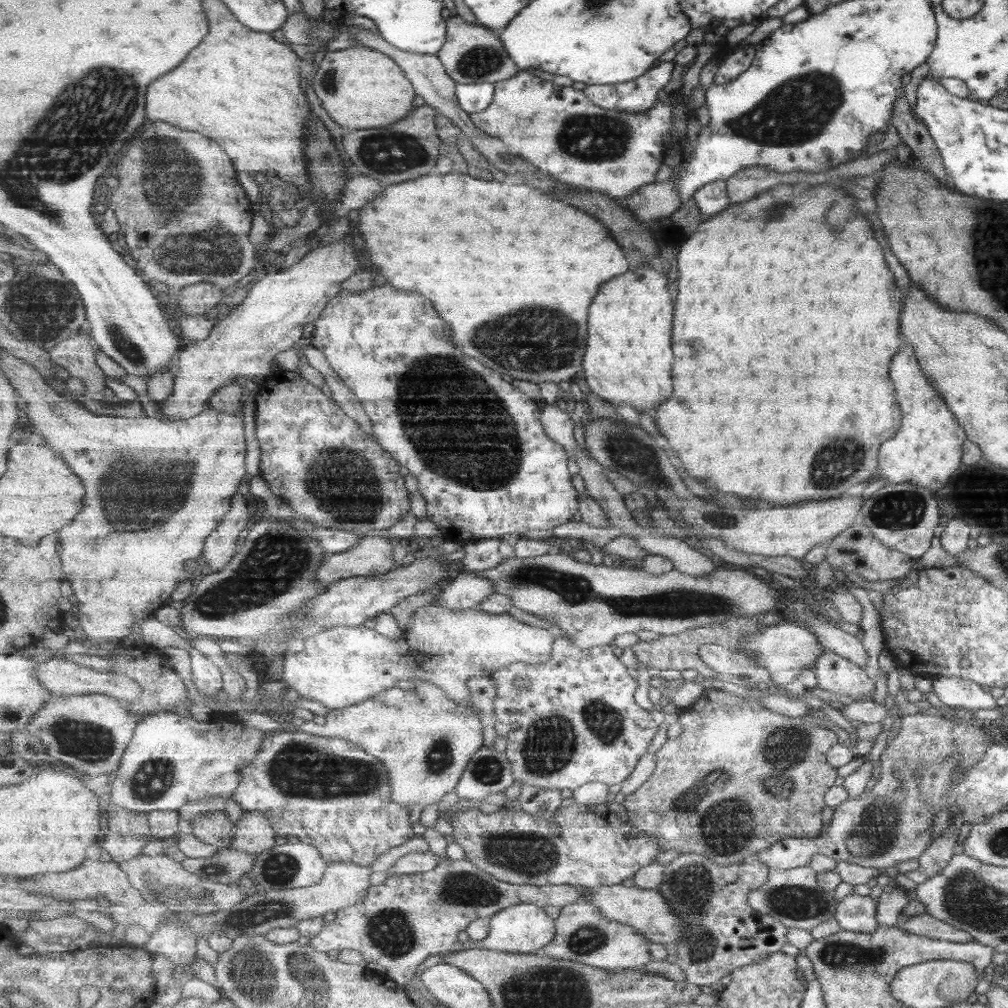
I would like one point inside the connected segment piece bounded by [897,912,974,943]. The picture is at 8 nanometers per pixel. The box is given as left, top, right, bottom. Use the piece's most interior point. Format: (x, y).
(924, 924)

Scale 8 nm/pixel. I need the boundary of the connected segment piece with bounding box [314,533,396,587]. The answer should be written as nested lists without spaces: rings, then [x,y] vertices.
[[[385,533],[364,537],[358,545],[341,553],[330,553],[318,569],[314,580],[330,586],[342,579],[386,574],[396,566],[396,541]]]

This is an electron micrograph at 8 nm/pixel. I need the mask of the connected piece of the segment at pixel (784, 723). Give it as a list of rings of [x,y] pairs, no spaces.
[[[716,689],[708,692],[704,691],[701,697],[692,706],[686,708],[684,714],[680,715],[680,723],[684,729],[682,736],[668,740],[655,754],[657,768],[654,774],[635,793],[627,795],[624,802],[624,805],[628,808],[628,822],[635,827],[635,836],[645,833],[655,837],[655,842],[660,844],[664,850],[680,850],[682,853],[702,854],[702,856],[720,864],[720,866],[730,866],[730,864],[754,859],[756,854],[766,850],[772,843],[788,838],[817,838],[826,828],[822,823],[822,808],[825,807],[824,795],[831,786],[834,786],[834,780],[837,777],[837,769],[828,764],[826,756],[830,748],[840,742],[835,732],[802,721],[800,717],[789,718],[770,712],[759,701],[753,700],[751,697],[748,699],[739,698],[730,692],[717,691]]]

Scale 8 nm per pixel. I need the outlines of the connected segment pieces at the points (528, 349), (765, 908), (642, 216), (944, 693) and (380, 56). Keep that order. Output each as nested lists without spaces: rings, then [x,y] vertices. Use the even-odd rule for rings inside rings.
[[[430,173],[420,178],[409,180],[394,186],[388,186],[378,198],[372,199],[368,206],[360,212],[358,231],[366,242],[368,258],[372,264],[380,270],[382,276],[390,280],[390,284],[398,290],[406,292],[420,292],[422,296],[430,298],[436,306],[436,310],[442,314],[442,318],[450,324],[454,344],[464,352],[470,354],[486,366],[502,372],[504,376],[510,374],[514,379],[530,380],[530,382],[560,382],[573,381],[580,370],[585,370],[586,348],[588,348],[588,316],[590,316],[590,304],[598,296],[600,288],[616,278],[618,274],[626,274],[630,271],[630,262],[626,258],[625,247],[612,236],[611,230],[606,228],[598,218],[586,211],[574,208],[572,204],[562,202],[562,198],[548,196],[544,191],[536,190],[536,187],[526,182],[506,184],[498,180],[480,180],[466,173],[438,174]]]
[[[809,866],[786,870],[770,868],[766,884],[757,890],[752,890],[748,896],[750,905],[754,906],[754,909],[769,914],[789,928],[800,928],[800,930],[808,931],[834,916],[837,907],[834,892],[819,888],[817,873]]]
[[[673,175],[668,180],[650,183],[627,197],[607,195],[628,207],[642,225],[650,220],[672,216],[676,210],[681,210],[683,204],[680,198],[682,194],[678,192],[678,178]]]
[[[962,677],[932,678],[934,694],[944,703],[945,708],[966,708],[970,711],[993,710],[997,700],[981,685]]]
[[[364,45],[328,51],[316,72],[313,87],[328,114],[346,126],[346,132],[400,122],[415,110],[414,100],[418,94],[414,82],[394,58]]]

